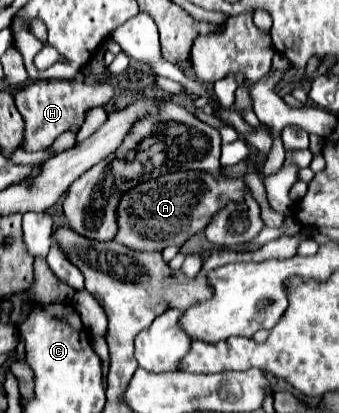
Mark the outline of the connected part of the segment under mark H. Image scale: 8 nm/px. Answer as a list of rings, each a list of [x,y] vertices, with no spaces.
[[[38,80],[30,82],[16,92],[16,106],[26,122],[24,150],[38,152],[50,148],[54,140],[64,132],[78,132],[84,124],[86,112],[92,108],[104,108],[114,98],[114,86],[110,80]]]

